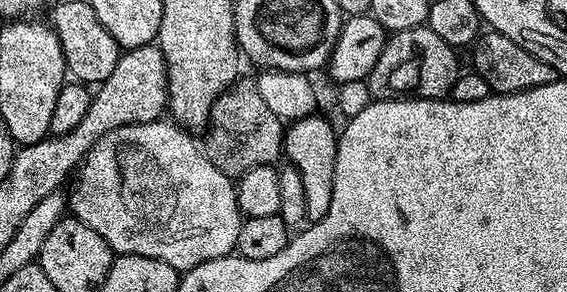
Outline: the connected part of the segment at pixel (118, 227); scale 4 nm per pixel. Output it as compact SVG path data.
M168 119L119 126L89 148L75 168L73 189L67 192L67 208L79 222L91 226L114 253L150 256L184 274L203 262L230 255L236 249L243 219L237 205L234 181L205 157L202 145L192 140L180 124Z

